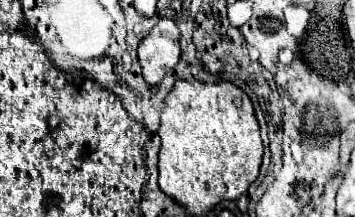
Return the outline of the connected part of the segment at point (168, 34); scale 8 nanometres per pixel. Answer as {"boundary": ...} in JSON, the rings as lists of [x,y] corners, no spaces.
{"boundary":[[[161,18],[159,24],[155,24],[141,40],[137,54],[145,82],[157,86],[165,78],[167,70],[175,68],[181,56],[177,24],[169,18]]]}

